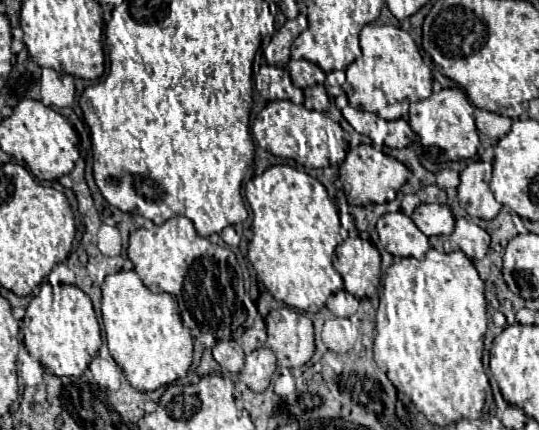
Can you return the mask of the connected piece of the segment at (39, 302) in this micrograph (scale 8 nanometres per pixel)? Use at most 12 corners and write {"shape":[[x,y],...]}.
{"shape":[[55,296],[27,306],[23,344],[55,376],[81,376],[101,346],[91,298]]}

